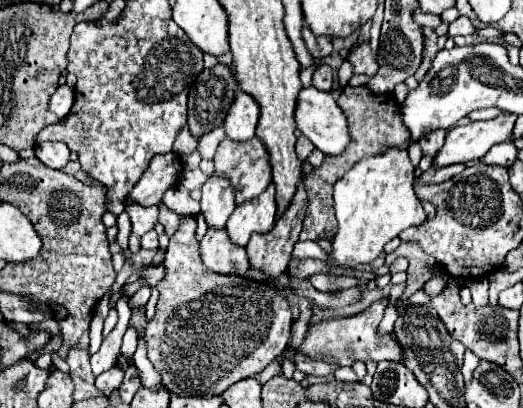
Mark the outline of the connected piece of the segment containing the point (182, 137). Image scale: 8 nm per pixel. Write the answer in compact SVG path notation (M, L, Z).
M183 125L181 131L179 131L179 135L177 135L177 141L173 145L173 153L175 155L189 155L195 147L197 147L197 139L193 139L189 127Z

